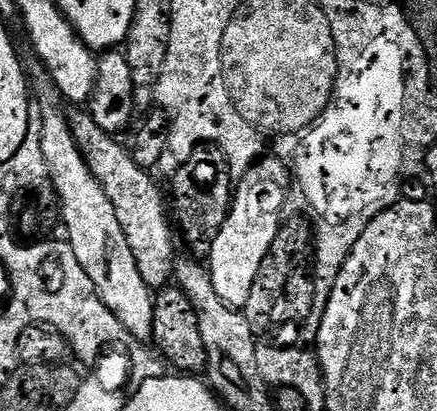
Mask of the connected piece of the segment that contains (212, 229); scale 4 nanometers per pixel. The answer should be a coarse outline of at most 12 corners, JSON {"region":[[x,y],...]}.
{"region":[[178,164],[172,220],[188,252],[208,258],[229,214],[221,165]]}

